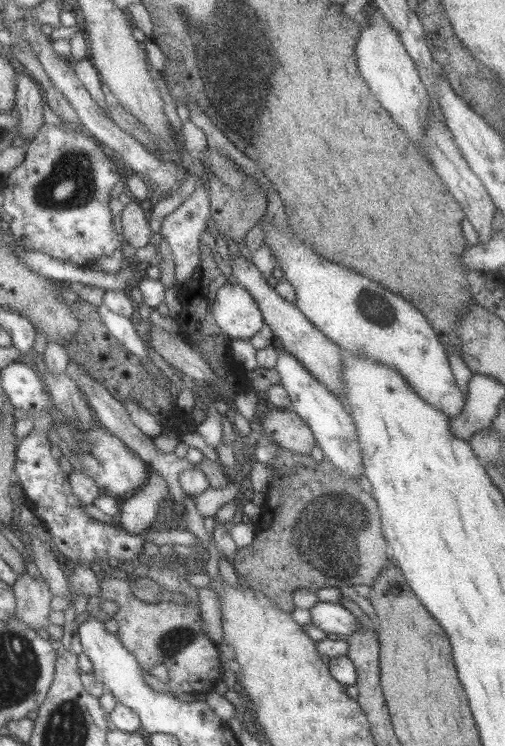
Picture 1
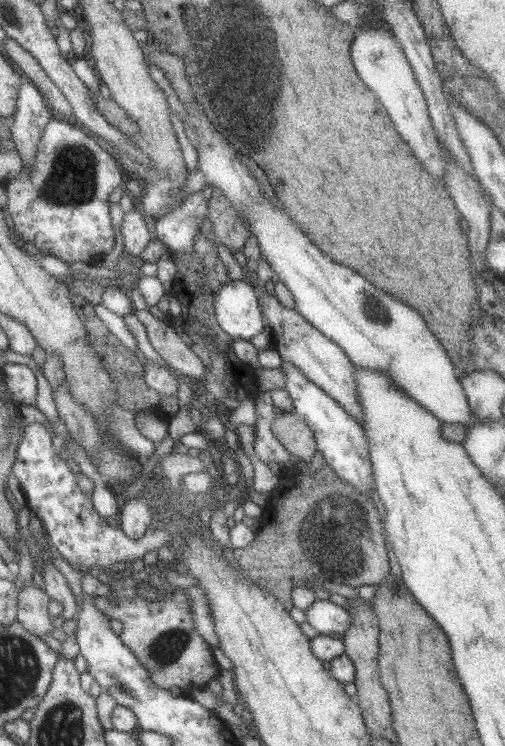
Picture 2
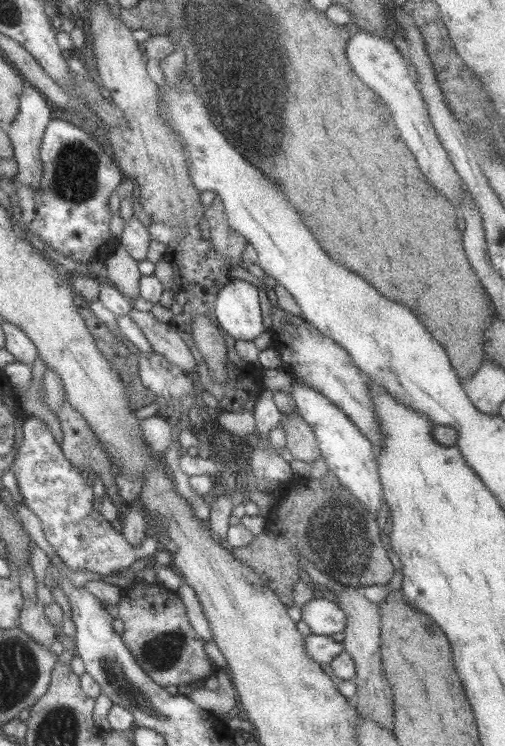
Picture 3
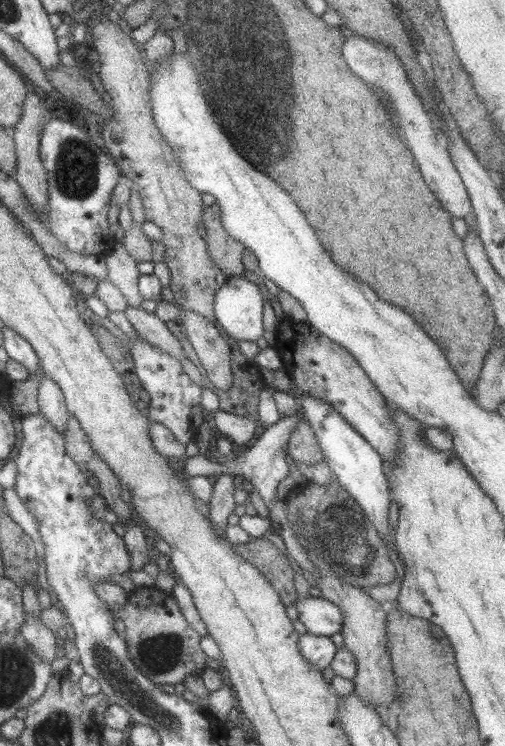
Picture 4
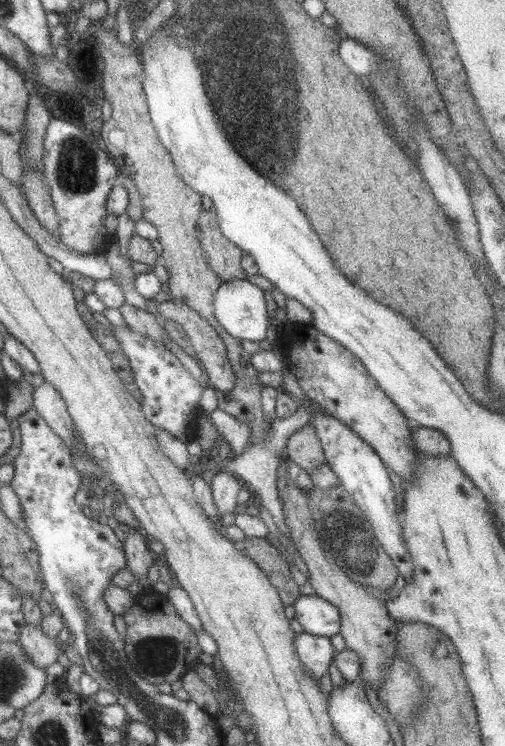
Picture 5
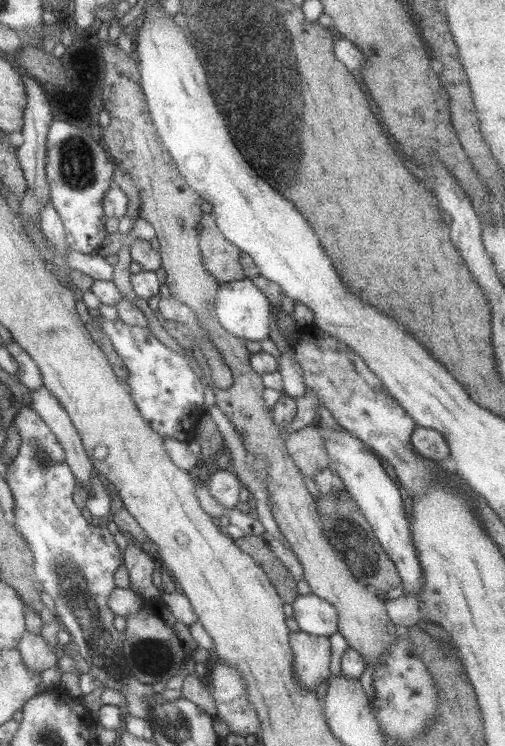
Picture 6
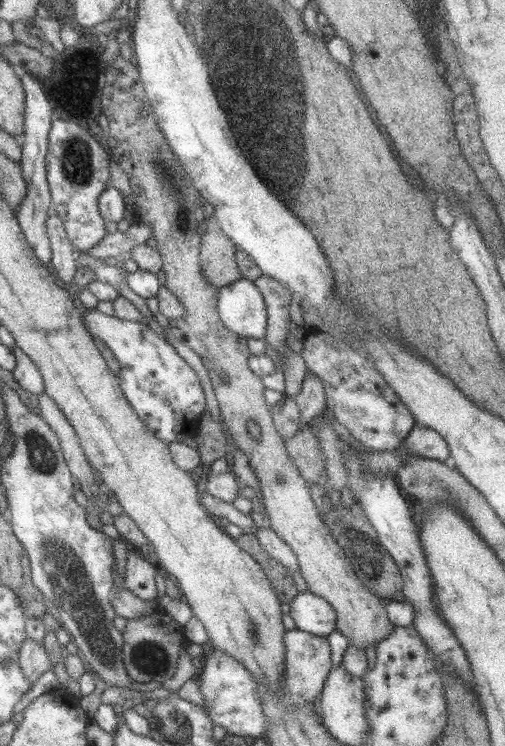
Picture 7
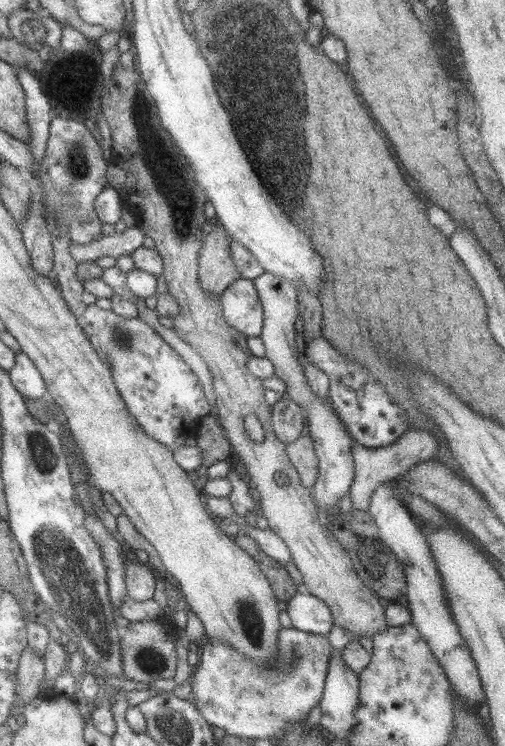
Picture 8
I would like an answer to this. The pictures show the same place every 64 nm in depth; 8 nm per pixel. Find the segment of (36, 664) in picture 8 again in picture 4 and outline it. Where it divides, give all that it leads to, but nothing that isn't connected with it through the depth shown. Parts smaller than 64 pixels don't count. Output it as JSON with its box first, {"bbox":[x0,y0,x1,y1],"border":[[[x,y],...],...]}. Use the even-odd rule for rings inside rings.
{"bbox":[19,613,56,663],"border":[[[24,613],[24,621],[19,633],[25,639],[25,644],[31,646],[31,649],[41,657],[41,661],[50,663],[56,658],[55,636],[43,625],[38,616],[35,617],[33,613]]]}

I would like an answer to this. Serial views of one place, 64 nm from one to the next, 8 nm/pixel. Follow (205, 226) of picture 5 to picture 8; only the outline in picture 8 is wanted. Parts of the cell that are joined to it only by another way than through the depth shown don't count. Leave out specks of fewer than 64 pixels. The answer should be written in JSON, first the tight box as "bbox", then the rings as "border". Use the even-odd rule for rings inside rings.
{"bbox":[197,220,240,297],"border":[[[213,220],[211,224],[211,231],[204,236],[199,250],[197,279],[206,294],[220,297],[240,274],[229,255],[231,237],[217,221]]]}

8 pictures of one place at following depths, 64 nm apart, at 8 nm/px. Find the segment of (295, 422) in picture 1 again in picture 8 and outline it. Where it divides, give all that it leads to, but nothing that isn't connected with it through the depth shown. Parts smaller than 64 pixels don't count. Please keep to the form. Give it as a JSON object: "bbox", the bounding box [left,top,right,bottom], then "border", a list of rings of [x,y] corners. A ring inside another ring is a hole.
{"bbox":[284,433,318,489],"border":[[[303,433],[295,441],[286,444],[284,452],[297,471],[301,485],[310,489],[314,485],[318,472],[318,460],[311,438],[307,433]]]}

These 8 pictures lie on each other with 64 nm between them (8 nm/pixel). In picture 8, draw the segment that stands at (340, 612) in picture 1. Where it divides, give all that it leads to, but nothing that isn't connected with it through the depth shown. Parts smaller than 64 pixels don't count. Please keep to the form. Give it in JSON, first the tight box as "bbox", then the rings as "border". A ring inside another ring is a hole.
{"bbox":[286,592,334,635],"border":[[[297,592],[286,602],[291,626],[303,632],[326,635],[334,625],[329,607],[316,596]]]}

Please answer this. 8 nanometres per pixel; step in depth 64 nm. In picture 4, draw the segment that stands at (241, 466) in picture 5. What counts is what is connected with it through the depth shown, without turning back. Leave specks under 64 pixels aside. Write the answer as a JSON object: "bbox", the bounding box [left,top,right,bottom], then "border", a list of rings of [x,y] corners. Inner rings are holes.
{"bbox":[222,411,319,581],"border":[[[300,411],[293,416],[284,416],[281,420],[277,420],[275,424],[267,426],[263,434],[259,436],[259,439],[253,446],[251,446],[251,448],[241,454],[233,453],[230,457],[222,460],[222,474],[241,475],[253,485],[253,488],[255,488],[255,491],[257,491],[257,494],[259,494],[265,507],[268,509],[270,527],[273,528],[274,532],[281,536],[289,556],[295,560],[300,568],[308,571],[315,581],[315,579],[319,579],[317,578],[318,573],[315,571],[312,562],[307,559],[307,553],[305,553],[305,550],[299,545],[299,542],[293,533],[292,526],[289,525],[289,520],[287,520],[285,512],[284,500],[279,500],[276,497],[277,484],[280,484],[285,476],[289,474],[289,468],[285,463],[288,439],[290,438],[290,433],[292,432],[293,427],[295,427],[295,423],[297,423],[299,419],[303,419],[303,414],[301,414]]]}

